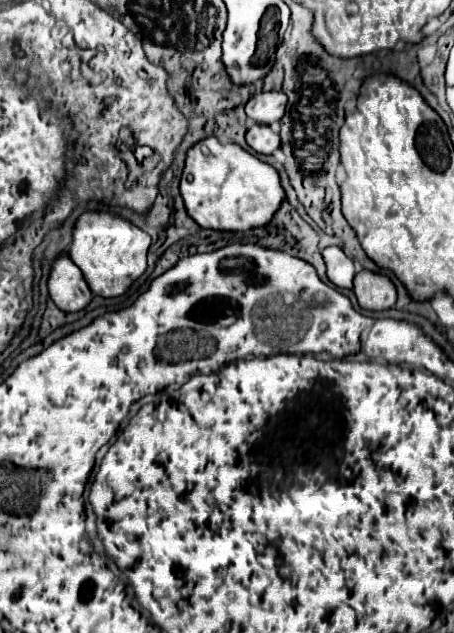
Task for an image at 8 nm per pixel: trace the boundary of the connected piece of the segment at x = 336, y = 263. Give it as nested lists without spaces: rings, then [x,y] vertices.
[[[330,246],[322,250],[322,256],[328,266],[328,280],[338,288],[352,290],[352,278],[356,272],[354,272],[354,262],[344,254],[344,250]]]

